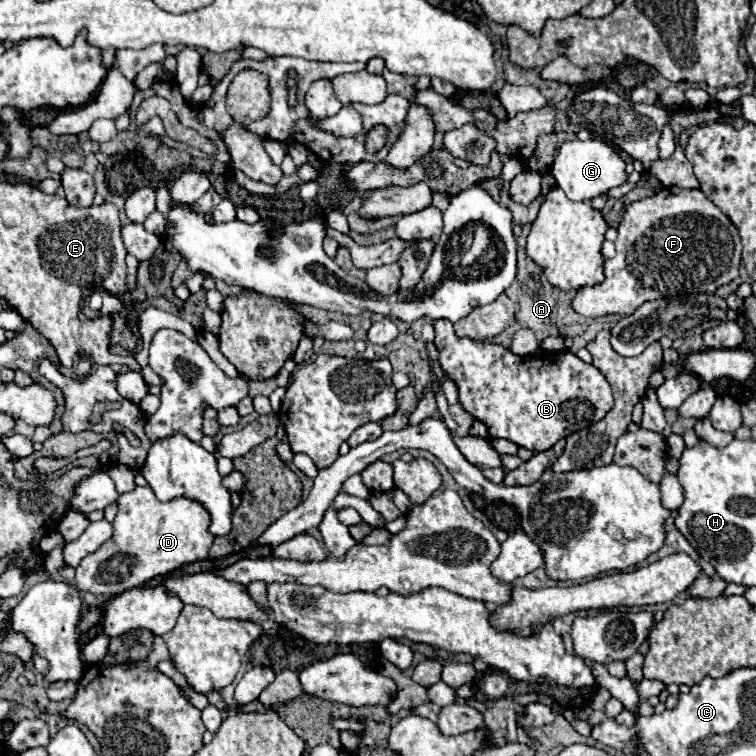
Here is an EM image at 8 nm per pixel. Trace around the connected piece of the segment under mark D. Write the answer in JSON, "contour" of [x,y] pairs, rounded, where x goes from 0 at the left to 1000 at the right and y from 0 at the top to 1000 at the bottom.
{"contour":[[[197,643],[157,656],[149,709],[99,751],[99,778],[120,786],[155,786],[218,762],[245,746],[271,741],[284,709],[276,704],[276,677],[258,661],[231,659],[213,664]]]}

